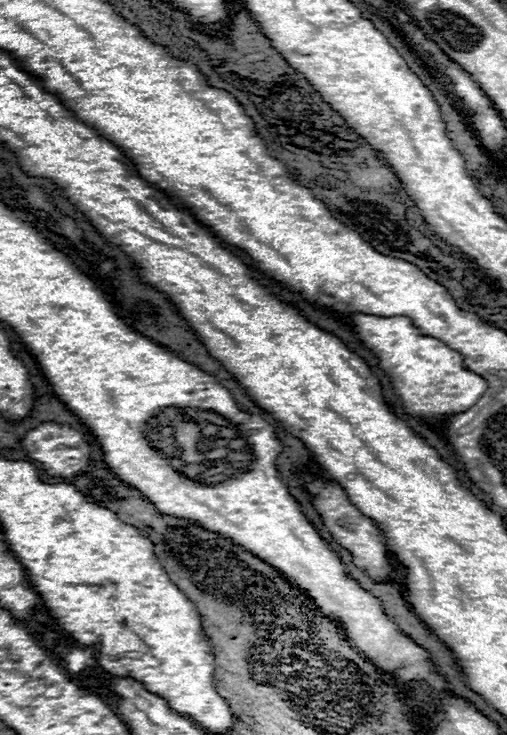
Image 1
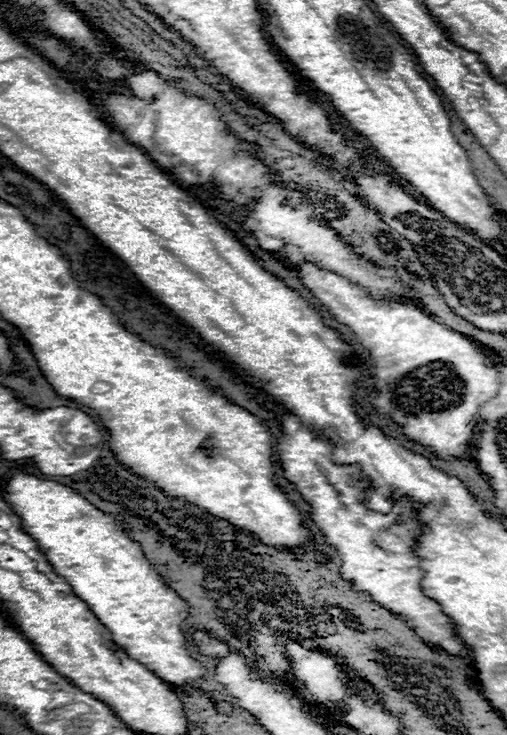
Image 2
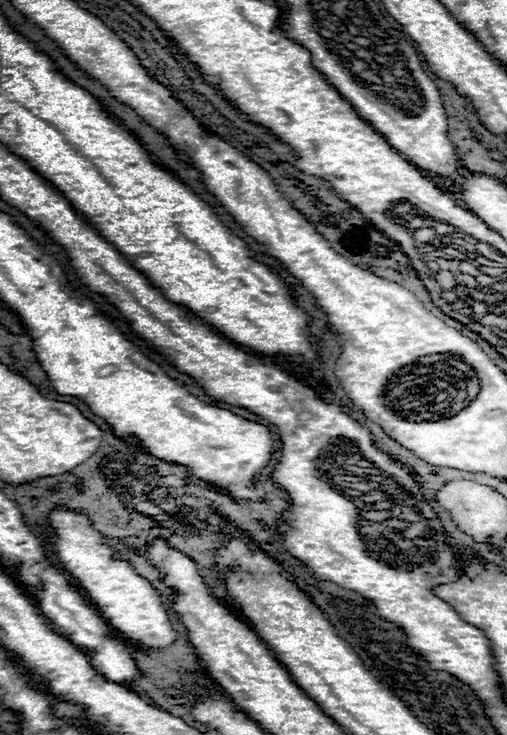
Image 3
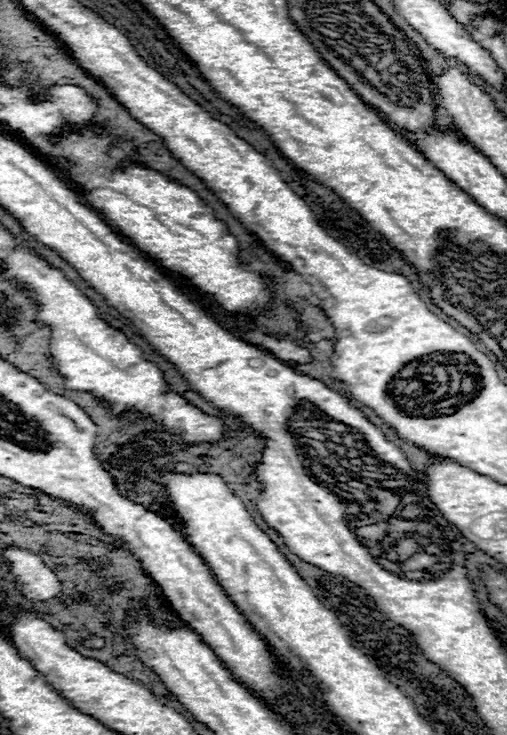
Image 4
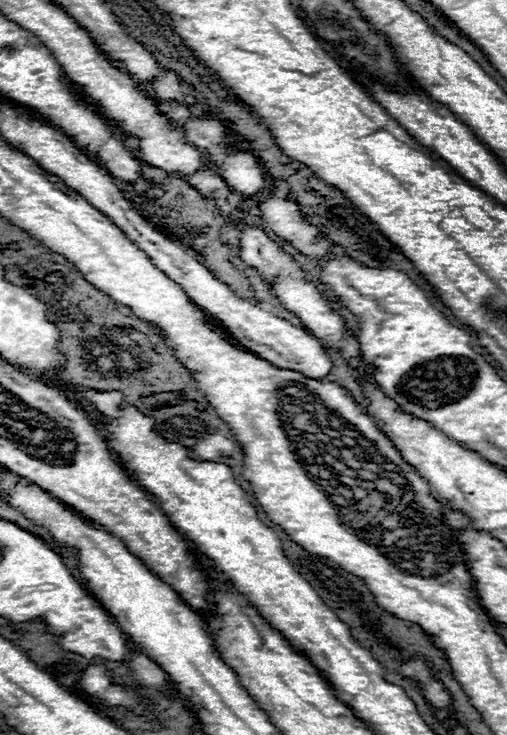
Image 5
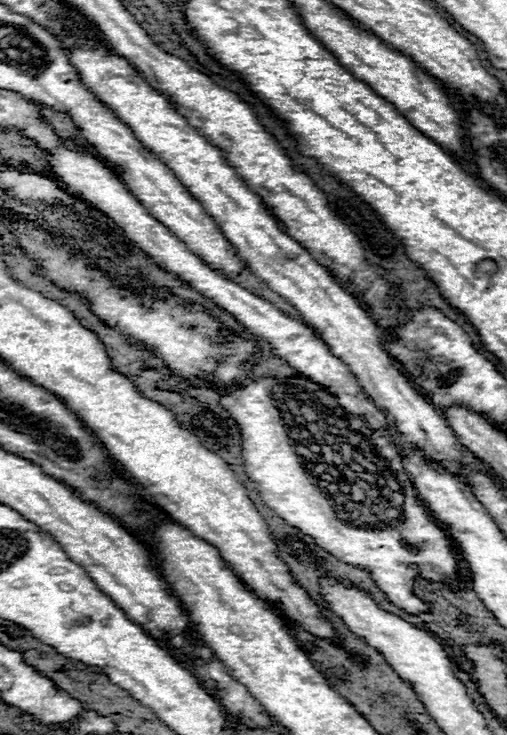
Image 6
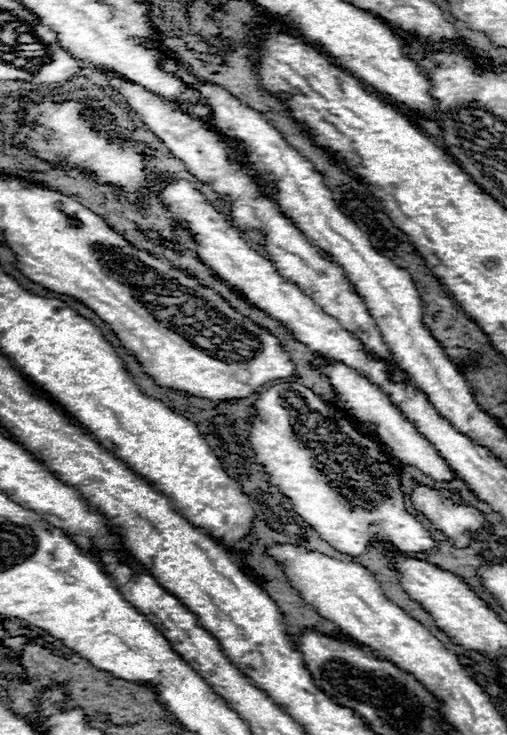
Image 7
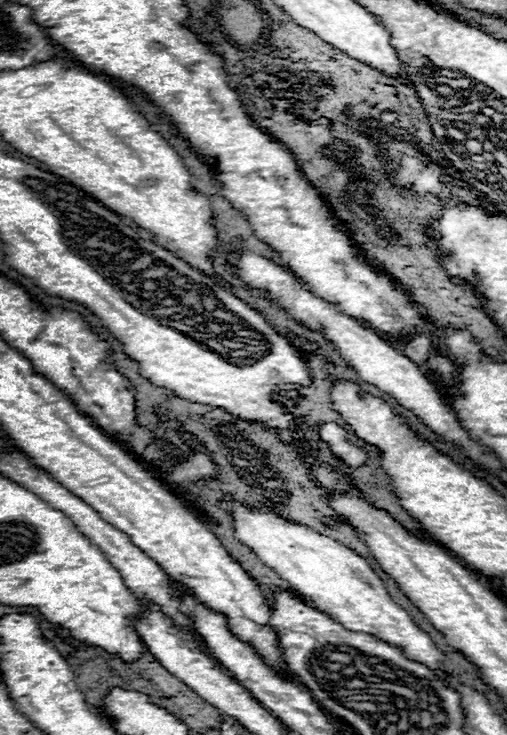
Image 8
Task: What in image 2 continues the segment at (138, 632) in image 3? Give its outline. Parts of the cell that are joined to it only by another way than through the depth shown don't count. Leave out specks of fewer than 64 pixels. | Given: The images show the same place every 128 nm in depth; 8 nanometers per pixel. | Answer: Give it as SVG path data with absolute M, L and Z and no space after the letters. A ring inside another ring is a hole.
M22 468L12 470L12 478L8 486L2 488L2 496L4 500L8 500L8 504L12 504L14 512L22 518L24 530L36 538L36 542L40 544L40 550L46 554L56 574L66 578L74 594L86 602L90 612L98 616L98 620L110 630L112 640L118 646L122 646L130 658L144 664L162 682L168 682L168 684L184 684L204 676L206 670L200 666L198 660L190 656L184 644L186 640L180 628L182 620L188 616L184 600L180 600L176 592L164 586L160 574L144 558L140 546L120 526L120 522L114 520L114 516L104 514L94 504L78 496L72 488L58 482L50 482L50 480L38 480L36 476L24 472Z

